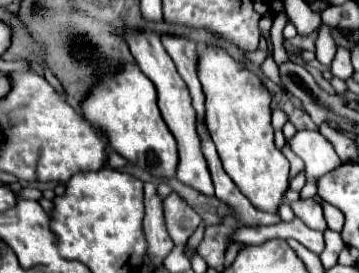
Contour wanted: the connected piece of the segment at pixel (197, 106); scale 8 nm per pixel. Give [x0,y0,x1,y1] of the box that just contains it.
[161,35,205,121]

